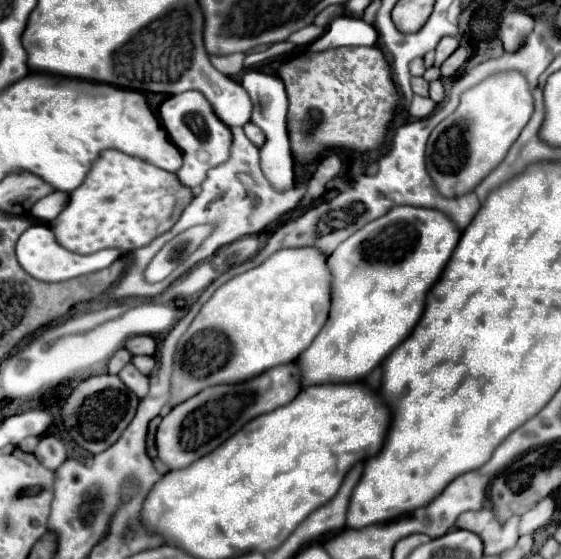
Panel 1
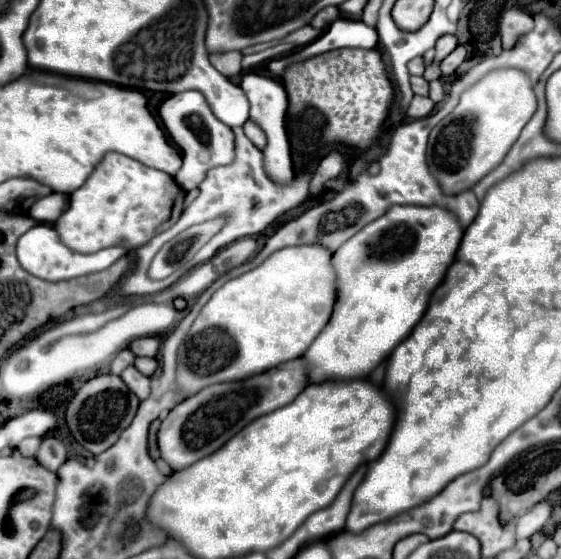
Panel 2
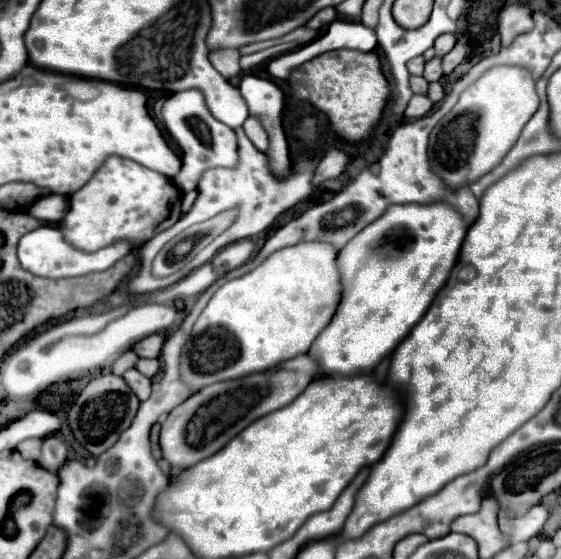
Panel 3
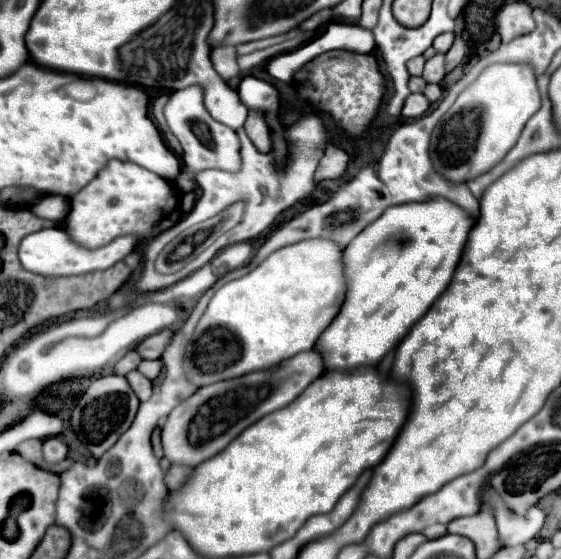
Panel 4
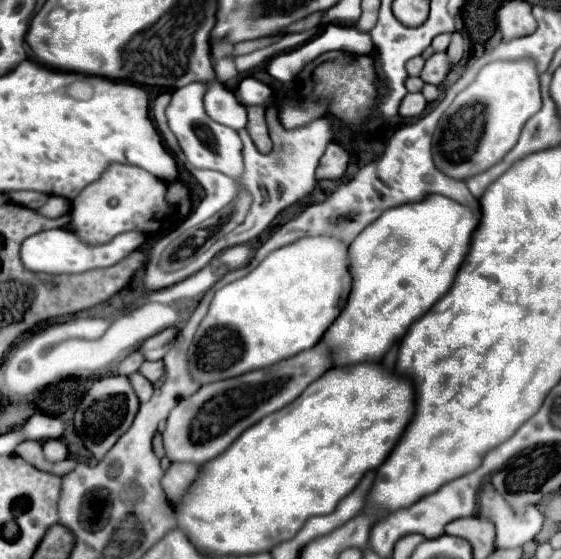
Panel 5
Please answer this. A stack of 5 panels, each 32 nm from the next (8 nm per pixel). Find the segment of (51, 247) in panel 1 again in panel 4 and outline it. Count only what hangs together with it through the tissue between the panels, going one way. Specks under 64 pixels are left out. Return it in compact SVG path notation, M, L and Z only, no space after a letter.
M40 230L40 232L34 232L34 234L26 236L20 242L20 262L22 262L22 266L26 270L30 270L34 274L42 274L42 276L74 276L74 274L84 274L84 272L92 272L92 270L110 268L112 264L120 262L124 256L128 256L138 246L140 246L140 238L132 236L132 234L126 234L126 236L118 236L116 240L112 240L110 244L106 244L102 248L88 250L88 248L76 244L66 232Z

